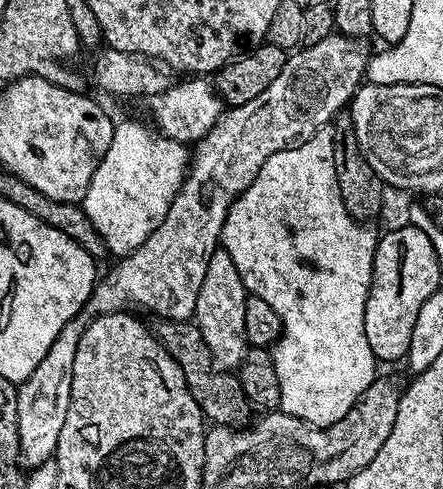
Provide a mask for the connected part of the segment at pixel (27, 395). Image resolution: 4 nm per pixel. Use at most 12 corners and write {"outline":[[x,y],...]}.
{"outline":[[84,320],[17,390],[19,462],[52,462]]}

